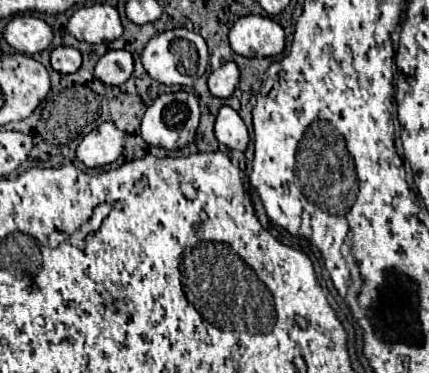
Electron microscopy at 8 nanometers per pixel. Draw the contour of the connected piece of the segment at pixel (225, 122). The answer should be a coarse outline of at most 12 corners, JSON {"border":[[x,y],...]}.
{"border":[[221,107],[215,119],[215,137],[235,151],[249,143],[239,113]]}

